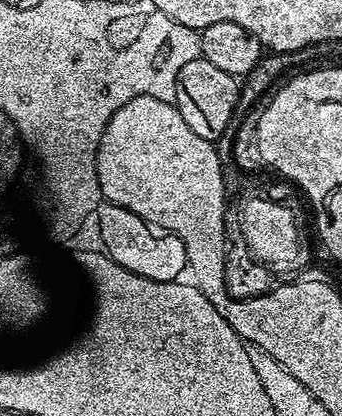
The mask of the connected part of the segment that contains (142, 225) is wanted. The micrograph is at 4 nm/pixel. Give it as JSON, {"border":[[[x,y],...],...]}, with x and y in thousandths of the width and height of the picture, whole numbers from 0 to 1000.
{"border":[[[316,483],[287,495],[287,512],[301,524],[301,546],[319,584],[316,611],[342,635],[360,637],[377,654],[406,656],[409,663],[430,666],[436,673],[480,680],[515,678],[532,663],[526,659],[544,654],[550,644],[544,584],[515,565],[515,558],[459,563],[424,526]]]}

